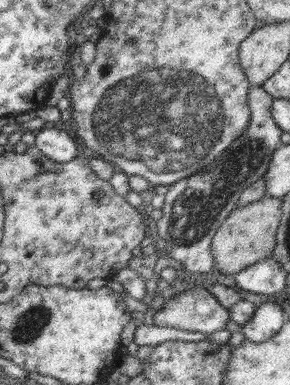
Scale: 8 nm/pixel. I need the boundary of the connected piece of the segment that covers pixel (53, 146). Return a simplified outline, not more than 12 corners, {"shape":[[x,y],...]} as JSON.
{"shape":[[56,124],[35,132],[35,146],[66,163],[81,156],[81,144]]}

